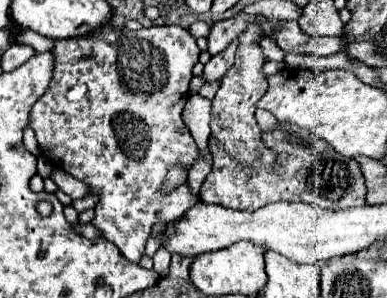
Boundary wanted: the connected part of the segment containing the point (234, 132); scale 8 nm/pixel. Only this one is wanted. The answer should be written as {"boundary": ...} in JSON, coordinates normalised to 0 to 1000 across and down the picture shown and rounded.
{"boundary":[[[667,57],[661,70],[646,70],[636,104],[625,104],[625,117],[615,117],[620,151],[610,171],[610,205],[594,225],[594,238],[584,238],[584,252],[568,272],[568,299],[548,339],[548,460],[558,460],[584,507],[594,513],[594,527],[620,534],[636,554],[687,554],[687,560],[708,560],[708,507],[682,493],[677,466],[672,466],[672,426],[656,399],[656,372],[661,372],[661,346],[667,332],[687,312],[693,279],[687,279],[687,252],[677,245],[677,218],[687,205],[687,191],[677,185],[672,164],[672,131],[677,97],[667,91],[667,77],[677,77],[682,57]]]}

